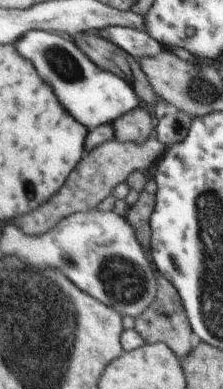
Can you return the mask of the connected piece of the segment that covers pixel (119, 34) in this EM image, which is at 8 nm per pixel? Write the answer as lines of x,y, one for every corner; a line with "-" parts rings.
106,26
96,31
95,34
116,44
137,60
163,51
161,49
162,44
157,42
152,36
149,36
145,31
131,27

